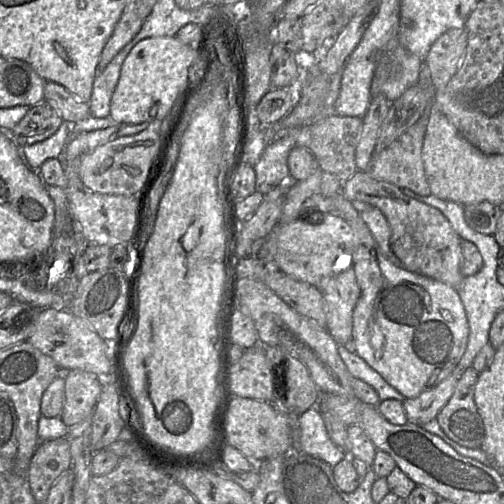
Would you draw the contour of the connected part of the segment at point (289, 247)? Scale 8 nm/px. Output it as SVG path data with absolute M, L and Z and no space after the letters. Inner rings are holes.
M326 213L309 214L308 217L300 218L290 223L278 224L271 233L275 233L277 240L276 263L278 269L282 273L291 276L292 278L295 278L297 280L306 282L317 287L324 278L339 274L340 272L352 267L352 255L355 249L357 248L357 237L354 233L354 230L348 224L348 222L339 215L332 215Z

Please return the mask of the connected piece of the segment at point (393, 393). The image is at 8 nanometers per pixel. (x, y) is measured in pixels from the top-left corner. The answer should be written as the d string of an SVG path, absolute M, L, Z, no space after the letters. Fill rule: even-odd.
M351 342L339 345L338 352L351 375L373 387L380 401L397 399L404 401L406 398L394 387L392 387L378 372L359 357L354 351Z

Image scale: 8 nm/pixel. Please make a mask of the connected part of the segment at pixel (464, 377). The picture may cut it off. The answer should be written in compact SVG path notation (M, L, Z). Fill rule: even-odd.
M473 366L462 373L452 396L436 417L451 440L473 449L481 448L485 437L484 424L474 400L478 374Z

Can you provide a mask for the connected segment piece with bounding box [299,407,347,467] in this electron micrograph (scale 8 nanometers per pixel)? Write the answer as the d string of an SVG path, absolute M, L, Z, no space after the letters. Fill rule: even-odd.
M316 407L304 411L299 416L299 448L312 457L337 465L347 456L347 452L338 447L329 437L323 414Z

